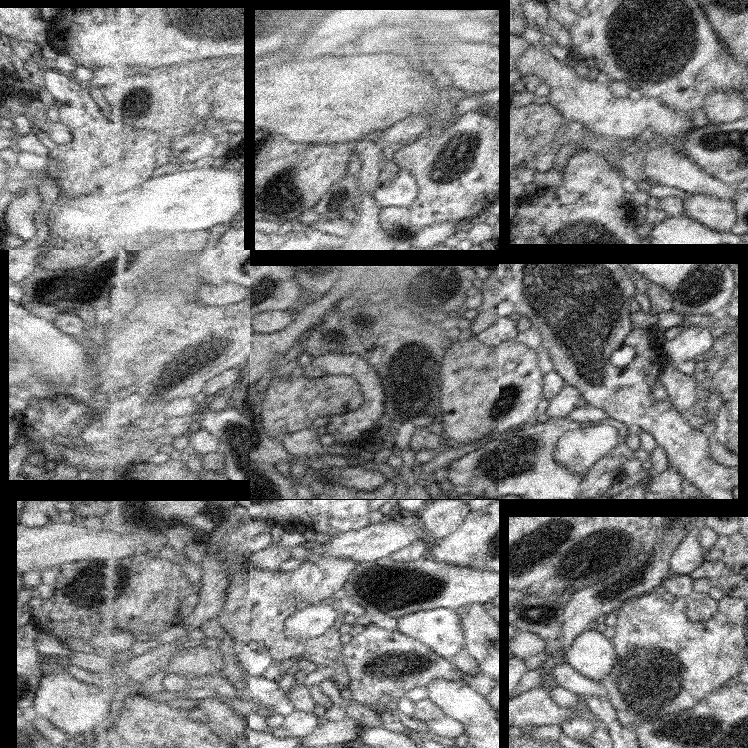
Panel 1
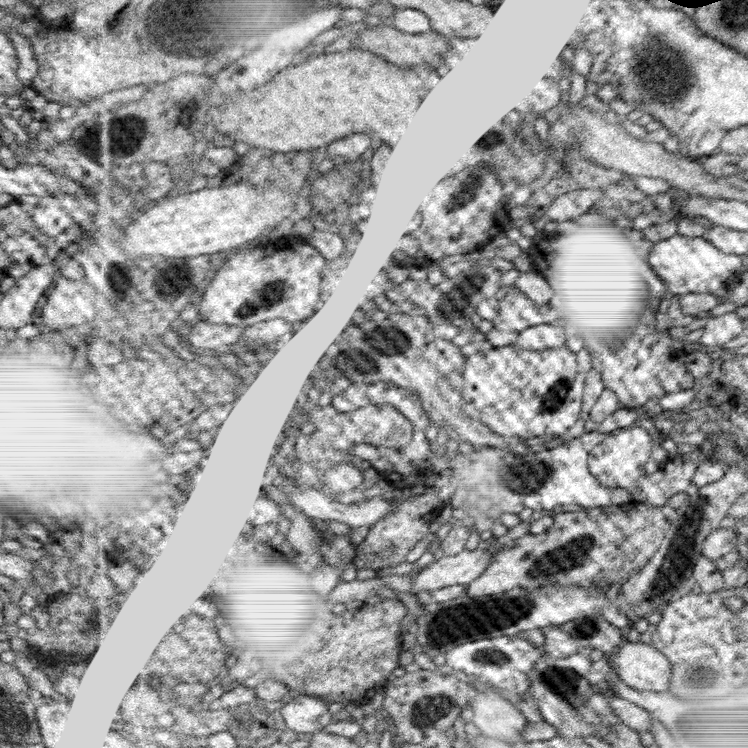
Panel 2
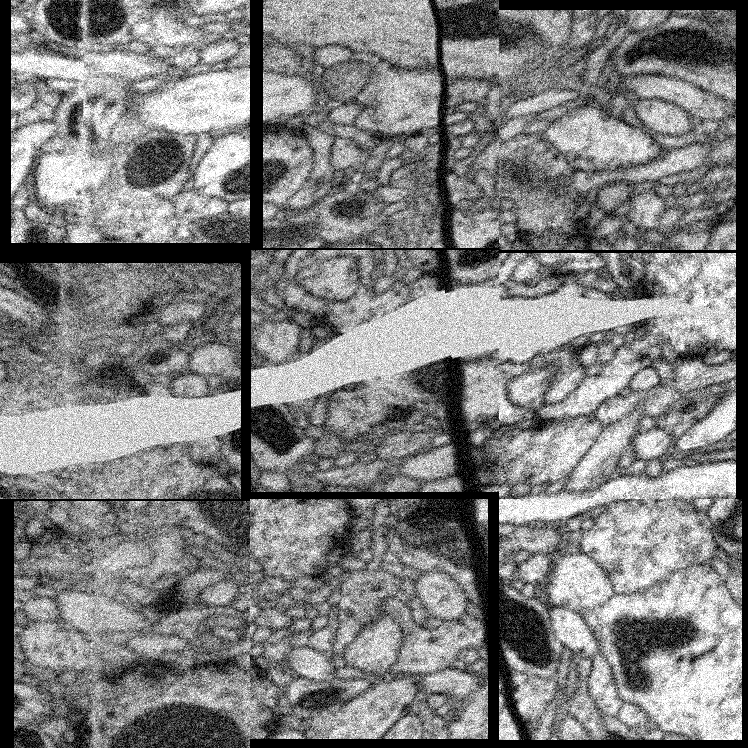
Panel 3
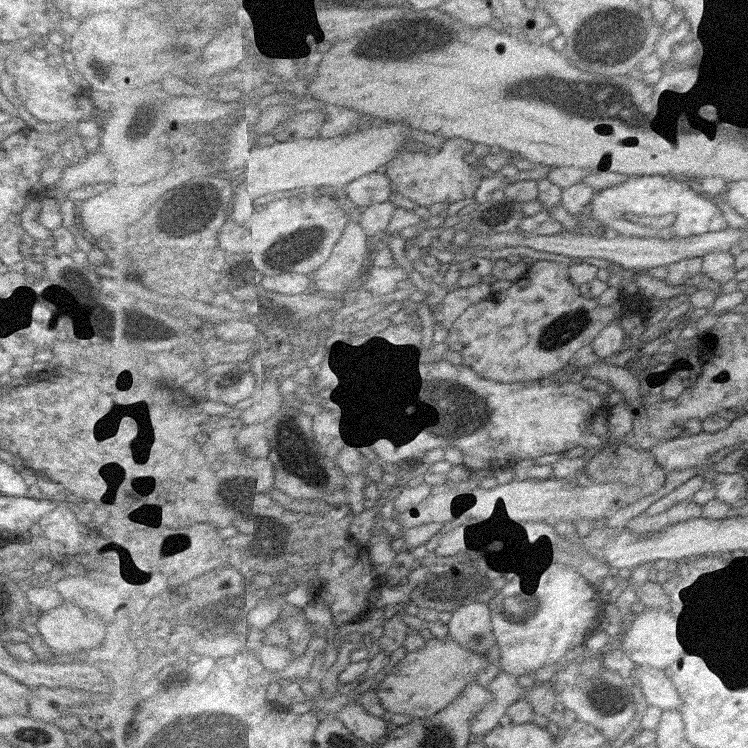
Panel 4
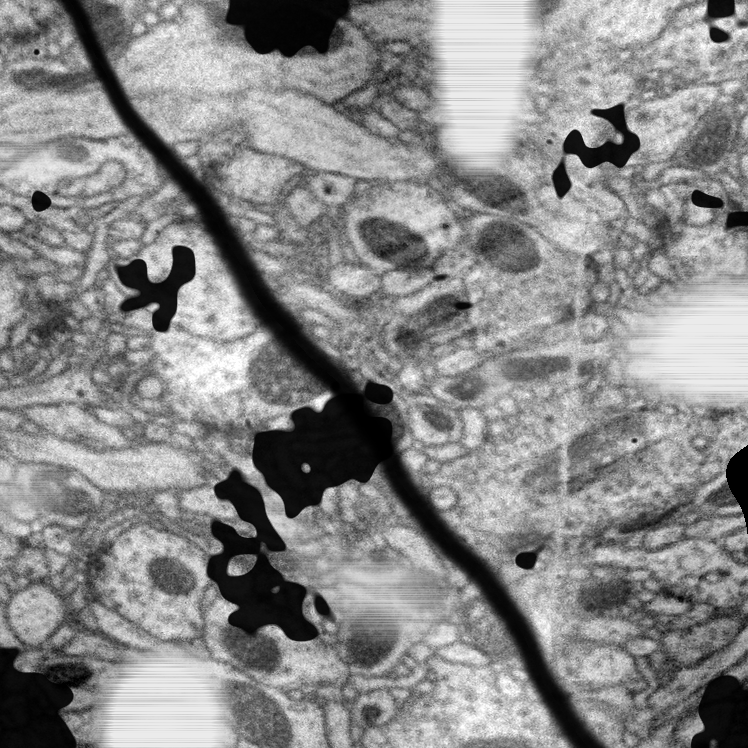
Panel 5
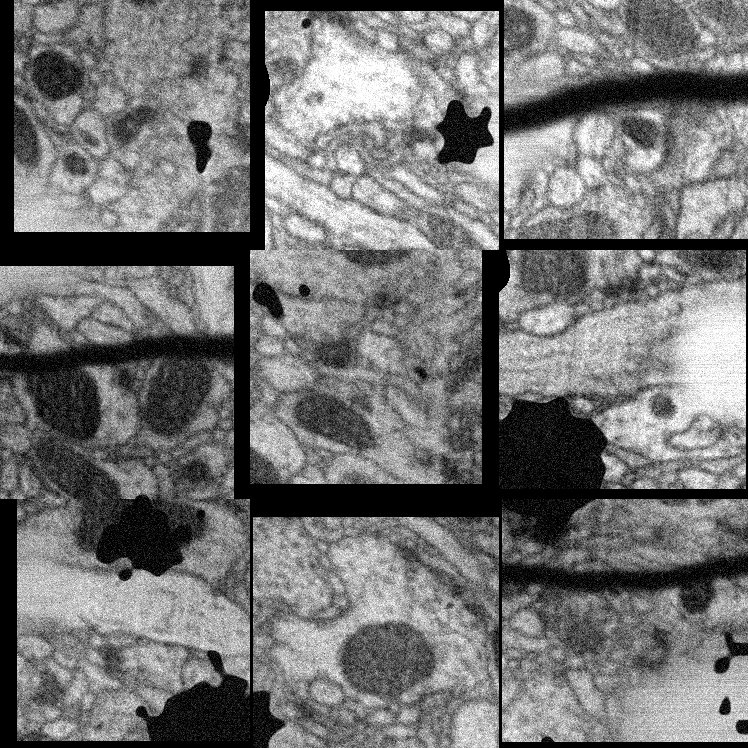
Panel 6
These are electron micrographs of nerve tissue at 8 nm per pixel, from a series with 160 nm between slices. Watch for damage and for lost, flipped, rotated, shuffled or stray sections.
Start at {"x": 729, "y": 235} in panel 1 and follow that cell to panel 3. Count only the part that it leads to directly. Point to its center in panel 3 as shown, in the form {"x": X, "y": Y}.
{"x": 593, "y": 141}

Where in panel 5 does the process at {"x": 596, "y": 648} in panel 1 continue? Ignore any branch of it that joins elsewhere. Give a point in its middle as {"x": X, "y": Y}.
{"x": 33, "y": 613}

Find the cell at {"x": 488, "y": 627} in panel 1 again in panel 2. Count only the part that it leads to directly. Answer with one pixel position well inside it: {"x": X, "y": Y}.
{"x": 560, "y": 686}

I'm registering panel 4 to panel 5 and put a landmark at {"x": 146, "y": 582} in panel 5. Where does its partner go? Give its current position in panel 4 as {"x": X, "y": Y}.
{"x": 562, "y": 612}

